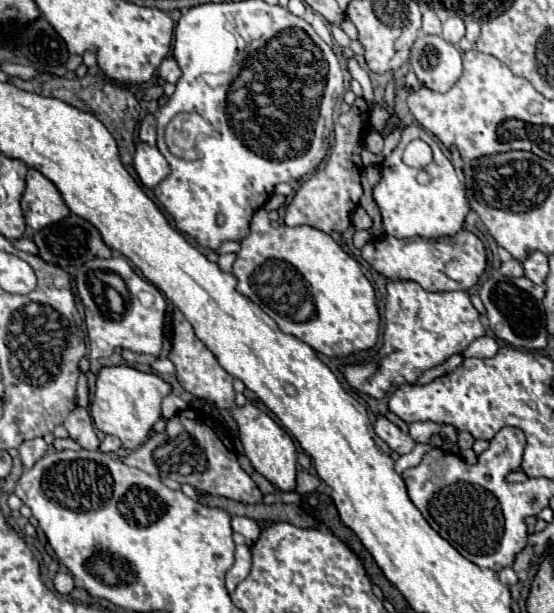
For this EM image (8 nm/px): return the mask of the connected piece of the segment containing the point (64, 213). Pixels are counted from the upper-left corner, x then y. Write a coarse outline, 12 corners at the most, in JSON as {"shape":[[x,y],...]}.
{"shape":[[28,169],[22,211],[34,231],[70,215],[54,183]]}

